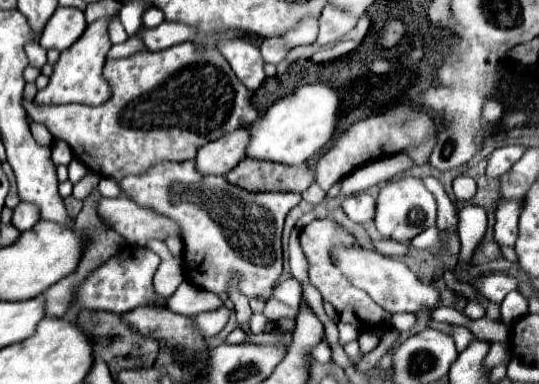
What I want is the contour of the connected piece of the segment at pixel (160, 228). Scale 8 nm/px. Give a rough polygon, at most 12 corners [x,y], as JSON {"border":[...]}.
{"border":[[102,198],[98,216],[134,246],[180,236],[174,220],[132,198]]}

